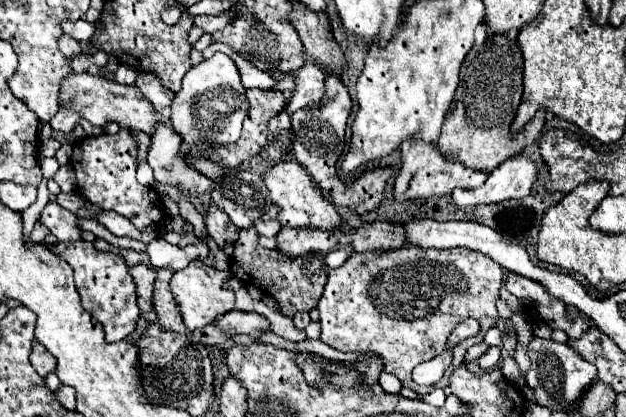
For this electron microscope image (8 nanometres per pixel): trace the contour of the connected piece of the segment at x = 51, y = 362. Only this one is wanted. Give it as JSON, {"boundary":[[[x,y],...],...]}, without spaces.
{"boundary":[[[34,340],[32,344],[32,354],[30,354],[30,362],[34,366],[34,370],[44,378],[48,372],[52,372],[56,368],[56,358],[38,342]]]}

